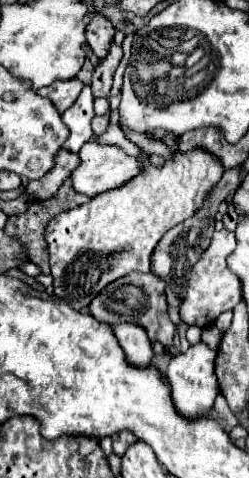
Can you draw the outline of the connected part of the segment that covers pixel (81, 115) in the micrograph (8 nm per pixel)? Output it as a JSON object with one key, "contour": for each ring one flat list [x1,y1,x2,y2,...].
{"contour":[[86,85,80,93,80,97,76,99,76,103,62,113,62,121,66,123,66,127,70,129,70,137,64,141,62,149,70,151,70,153,78,153,80,147,92,137,92,127,90,121,94,117,94,107,92,107,92,91]]}

